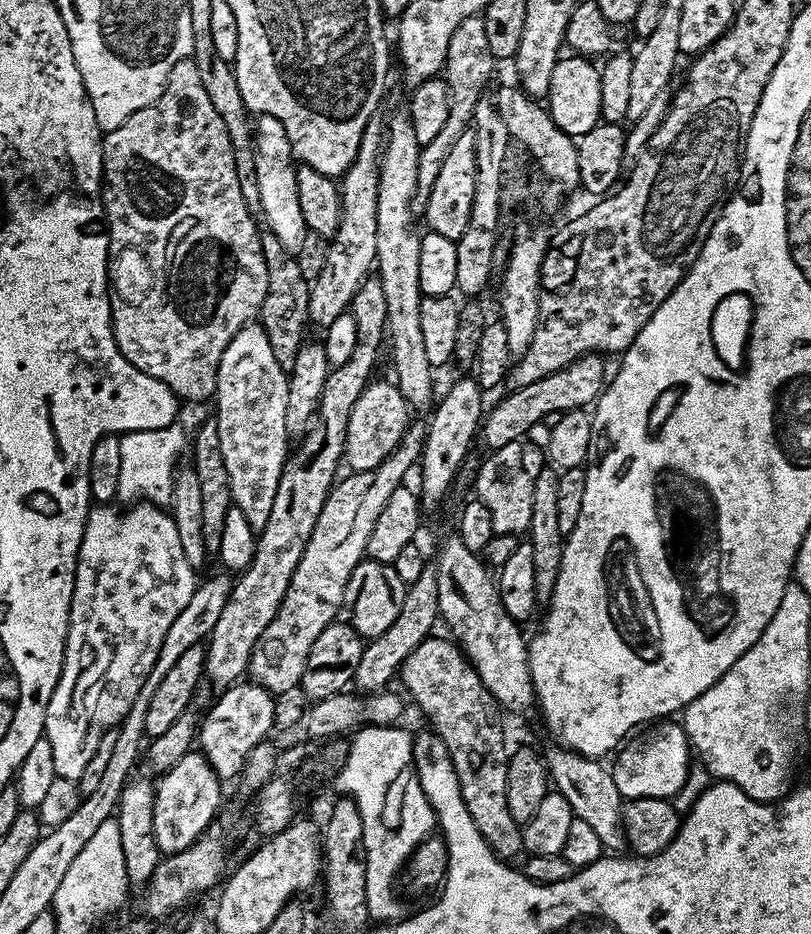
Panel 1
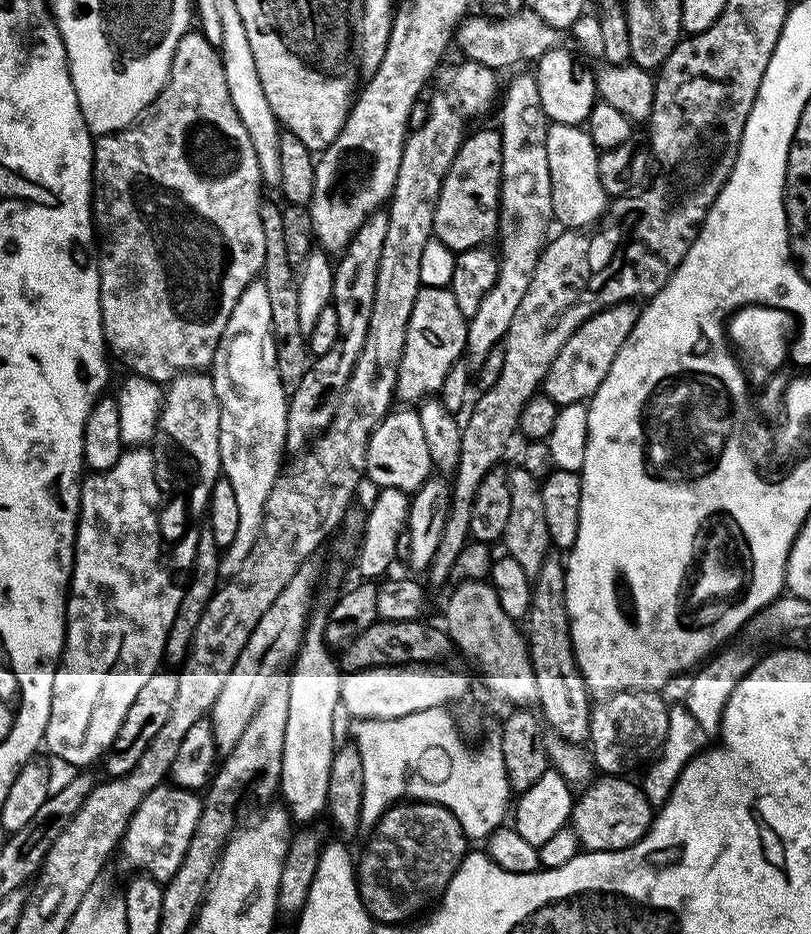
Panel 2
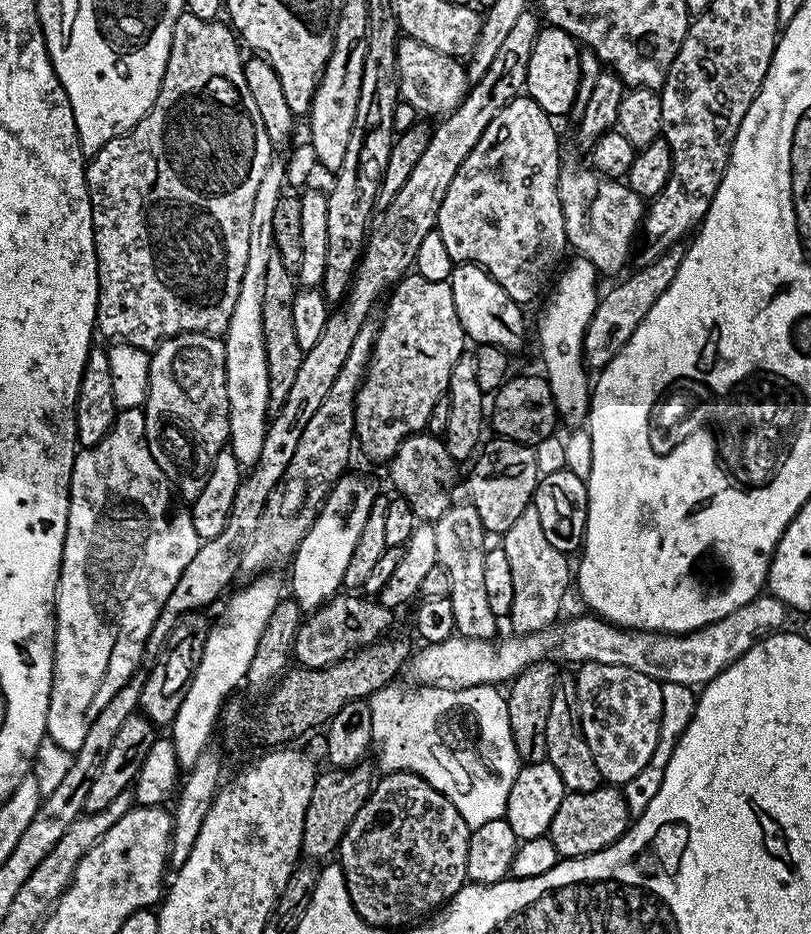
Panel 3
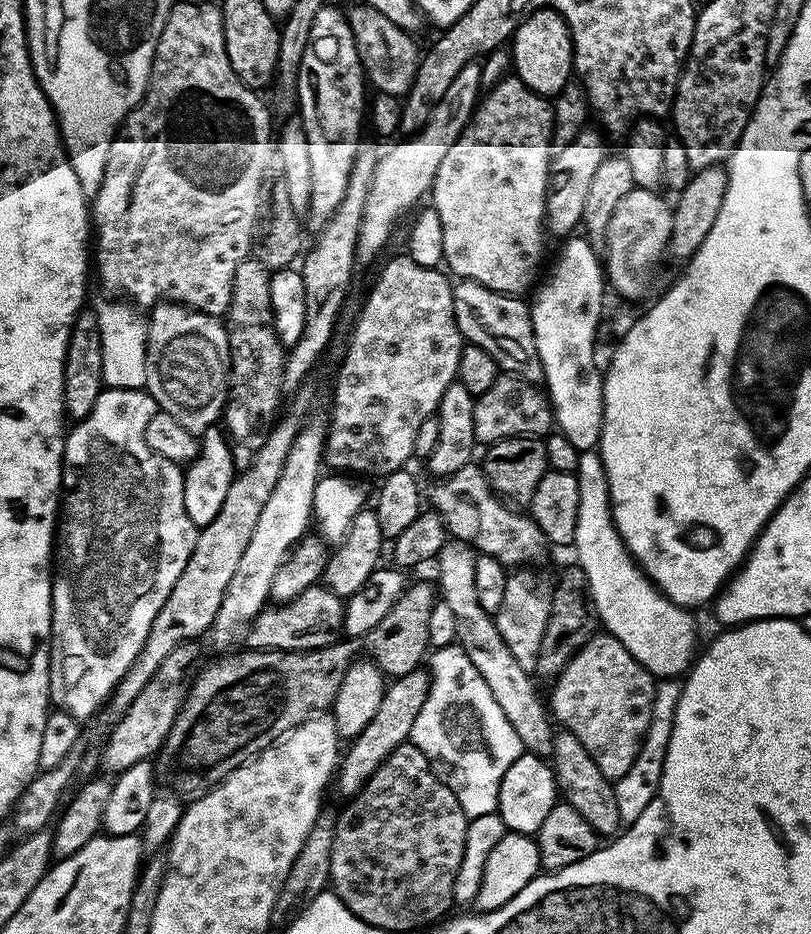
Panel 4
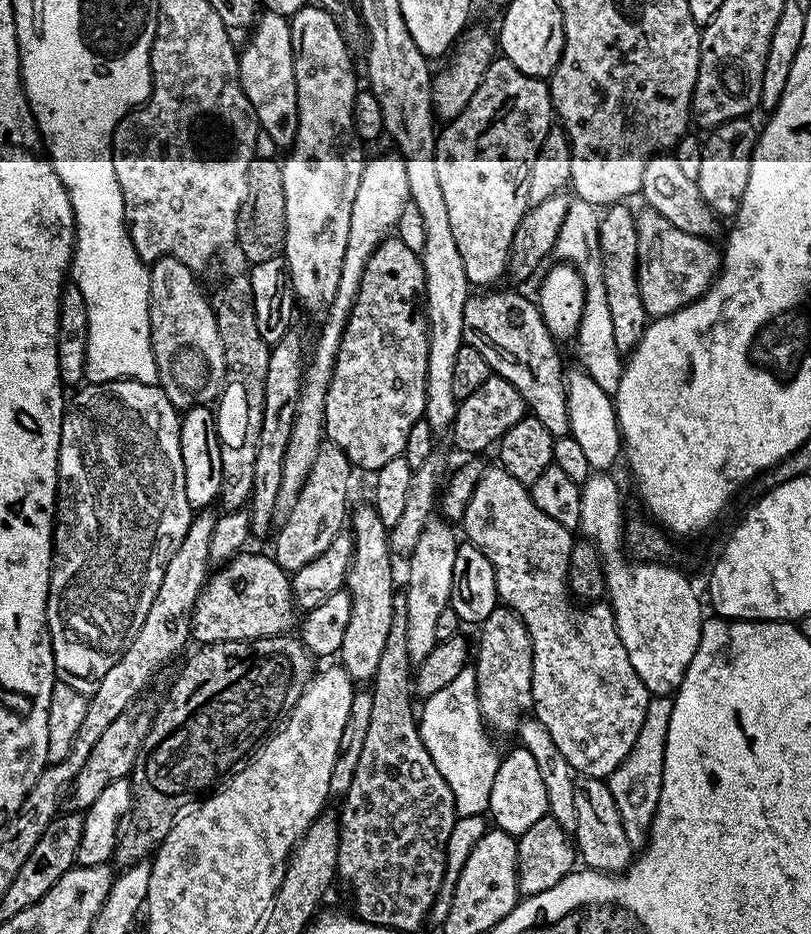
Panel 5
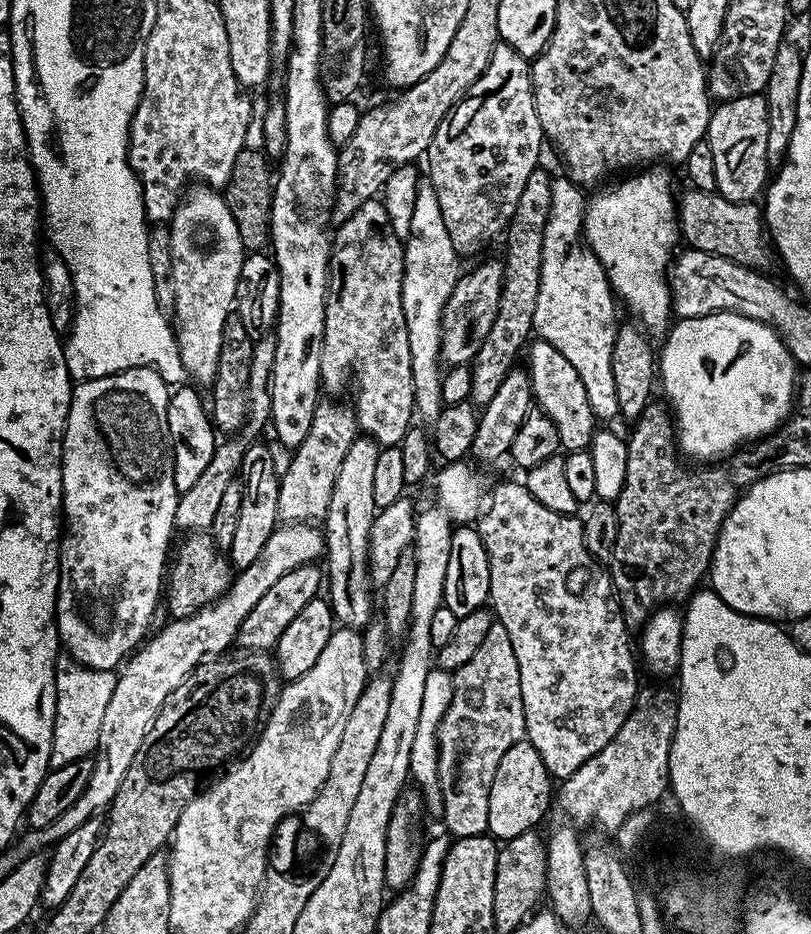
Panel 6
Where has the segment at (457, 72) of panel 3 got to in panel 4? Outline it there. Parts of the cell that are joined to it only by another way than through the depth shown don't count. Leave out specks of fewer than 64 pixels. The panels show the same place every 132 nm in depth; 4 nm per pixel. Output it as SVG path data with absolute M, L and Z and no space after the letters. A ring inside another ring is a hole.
M359 2L350 10L347 9L346 15L367 83L371 87L373 84L376 92L403 97L416 76L416 68L420 65L422 52L421 49L416 49L416 44L412 41L415 39L364 2Z

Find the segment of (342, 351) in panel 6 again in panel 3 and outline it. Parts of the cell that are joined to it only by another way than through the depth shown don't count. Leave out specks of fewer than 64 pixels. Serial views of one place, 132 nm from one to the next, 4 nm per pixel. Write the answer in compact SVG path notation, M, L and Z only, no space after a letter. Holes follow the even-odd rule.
M405 274L391 289L387 300L383 305L383 308L385 307L384 321L382 319L379 321L376 341L372 347L372 361L368 363L368 371L365 372L364 381L360 384L360 389L356 395L356 440L358 441L359 451L361 448L370 459L377 460L378 463L384 465L391 462L398 450L398 446L405 438L423 433L427 429L430 410L434 410L434 402L438 402L438 398L447 393L450 370L454 370L454 362L458 362L458 358L466 351L466 337L462 330L462 322L458 322L458 310L454 310L454 294L452 293L451 283L448 280L430 282L430 278L422 278L415 274Z

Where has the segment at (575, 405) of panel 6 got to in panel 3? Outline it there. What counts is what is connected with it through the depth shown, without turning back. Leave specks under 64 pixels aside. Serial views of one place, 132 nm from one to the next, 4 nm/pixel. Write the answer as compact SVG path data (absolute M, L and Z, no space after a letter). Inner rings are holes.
M457 264L452 269L450 277L452 293L454 294L454 310L458 310L458 322L462 322L462 330L469 341L476 340L477 345L497 344L502 351L515 354L524 348L524 312L525 309L494 282L494 278L485 268L479 268L476 264Z

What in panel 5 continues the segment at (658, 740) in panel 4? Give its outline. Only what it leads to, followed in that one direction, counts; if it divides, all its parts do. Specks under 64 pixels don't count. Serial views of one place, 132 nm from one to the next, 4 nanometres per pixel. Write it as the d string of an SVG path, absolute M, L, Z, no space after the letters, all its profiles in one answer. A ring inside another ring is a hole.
M653 695L649 699L646 718L643 719L642 729L639 730L630 754L606 780L608 789L614 794L614 802L618 802L618 812L621 815L622 826L625 827L626 838L634 850L643 849L646 845L654 814L657 812L662 774L665 772L666 734L669 732L672 713L673 699L669 695Z

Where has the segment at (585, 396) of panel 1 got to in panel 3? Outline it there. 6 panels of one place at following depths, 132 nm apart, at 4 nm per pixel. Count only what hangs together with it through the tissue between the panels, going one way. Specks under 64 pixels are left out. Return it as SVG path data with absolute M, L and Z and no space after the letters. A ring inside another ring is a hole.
M680 246L663 252L655 260L645 263L645 268L638 269L633 276L625 275L621 284L614 285L605 296L603 293L597 299L590 326L584 331L584 362L589 369L606 367L622 350L622 346L630 342L630 334L638 330L638 322L642 322L642 318L650 314L650 306L654 306L654 302L658 302L658 298L666 294L670 282L674 282L674 274L678 274L678 266L684 253L685 249Z

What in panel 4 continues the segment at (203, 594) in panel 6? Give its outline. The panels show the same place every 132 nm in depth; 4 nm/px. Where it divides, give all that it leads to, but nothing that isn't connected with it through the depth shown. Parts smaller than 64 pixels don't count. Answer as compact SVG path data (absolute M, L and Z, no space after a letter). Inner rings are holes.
M326 586L307 588L298 599L288 604L265 607L257 614L246 633L247 647L252 650L309 652L330 646L341 639L344 631L344 606L345 601Z

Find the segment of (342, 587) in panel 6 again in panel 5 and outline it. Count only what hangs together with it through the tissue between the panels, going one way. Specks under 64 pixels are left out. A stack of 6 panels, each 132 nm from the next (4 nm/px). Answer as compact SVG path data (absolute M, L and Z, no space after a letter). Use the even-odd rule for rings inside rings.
M365 502L351 509L350 512L350 535L352 538L352 561L348 563L348 578L346 591L352 599L350 610L350 622L346 622L346 635L342 638L342 646L338 653L339 667L346 670L346 674L353 682L371 681L374 670L378 670L378 662L382 655L382 649L386 646L386 638L389 636L391 615L394 613L394 596L397 589L392 587L392 560L394 553L388 547L388 529L378 518L375 507Z

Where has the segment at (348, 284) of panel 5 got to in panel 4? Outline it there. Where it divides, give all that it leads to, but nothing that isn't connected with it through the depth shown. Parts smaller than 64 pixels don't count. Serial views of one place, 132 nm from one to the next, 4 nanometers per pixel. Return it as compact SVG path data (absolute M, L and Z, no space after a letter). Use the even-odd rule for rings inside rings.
M476 62L462 66L462 71L454 77L454 82L450 82L446 94L442 94L442 102L434 106L424 127L407 138L400 138L404 140L397 139L393 148L383 149L374 170L370 194L366 194L366 210L362 210L362 226L356 243L356 259L361 265L370 263L387 246L396 223L408 211L411 213L423 196L425 199L431 193L438 166L442 166L442 158L446 158L446 150L454 146L454 142L472 123L472 114L482 96L480 70L481 65ZM312 418L300 429L298 438L294 438L294 446L290 446L286 466L282 466L282 478L278 478L278 486L274 486L262 515L258 517L258 526L254 526L254 534L250 534L250 543L246 545L246 554L242 554L234 570L234 578L230 578L230 586L226 586L222 606L212 623L210 636L224 647L221 649L231 649L231 644L247 633L256 615L264 611L270 600L270 586L274 582L274 574L278 574L278 566L282 566L289 552L313 523L314 490L322 475L325 439L325 421Z

